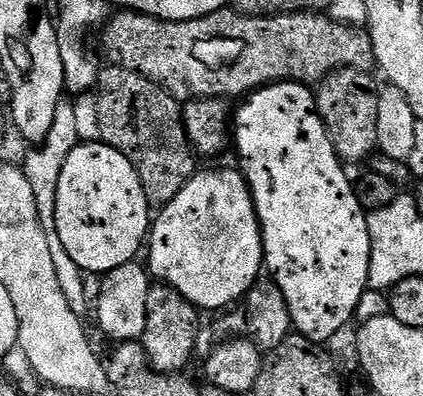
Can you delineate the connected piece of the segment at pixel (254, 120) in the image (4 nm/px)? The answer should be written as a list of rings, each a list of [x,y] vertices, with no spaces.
[[[273,82],[271,86],[261,86],[259,90],[253,90],[239,103],[240,106],[234,110],[234,150],[240,157],[238,163],[245,180],[248,182],[249,192],[254,200],[256,215],[260,217],[260,231],[264,241],[264,265],[271,281],[282,292],[286,300],[286,308],[292,317],[292,325],[295,333],[301,334],[303,338],[309,338],[312,342],[326,344],[338,328],[351,323],[356,316],[358,300],[362,300],[364,291],[369,289],[368,273],[370,272],[370,232],[368,231],[368,214],[358,204],[356,187],[353,179],[348,179],[345,163],[341,162],[334,144],[330,140],[328,130],[324,126],[320,115],[316,113],[316,95],[303,82]]]

